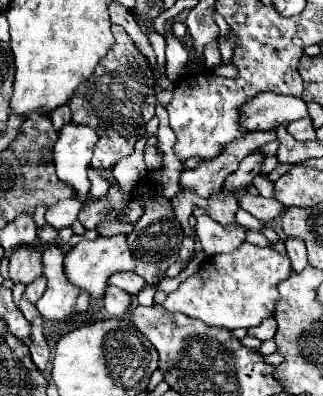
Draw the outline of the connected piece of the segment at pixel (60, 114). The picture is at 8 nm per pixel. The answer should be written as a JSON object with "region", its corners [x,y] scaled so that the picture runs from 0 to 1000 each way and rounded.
{"region":[[[189,265],[189,275],[170,275],[158,290],[158,306],[164,306],[164,321],[183,331],[201,311],[220,306],[220,275],[207,265]]]}

